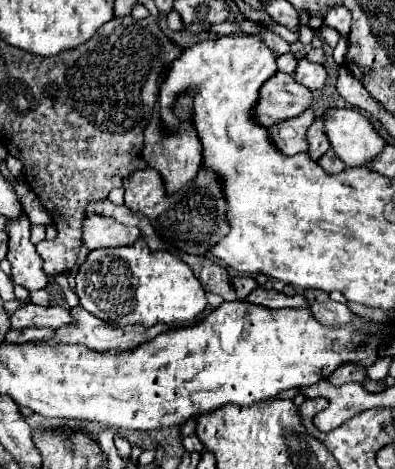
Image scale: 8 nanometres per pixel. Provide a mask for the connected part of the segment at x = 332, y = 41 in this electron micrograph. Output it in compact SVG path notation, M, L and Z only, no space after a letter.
M322 26L322 28L318 30L318 34L320 34L320 38L322 38L330 48L334 48L334 46L338 44L338 40L340 40L340 34L336 34L336 30L332 30L332 28L328 28L328 26Z

